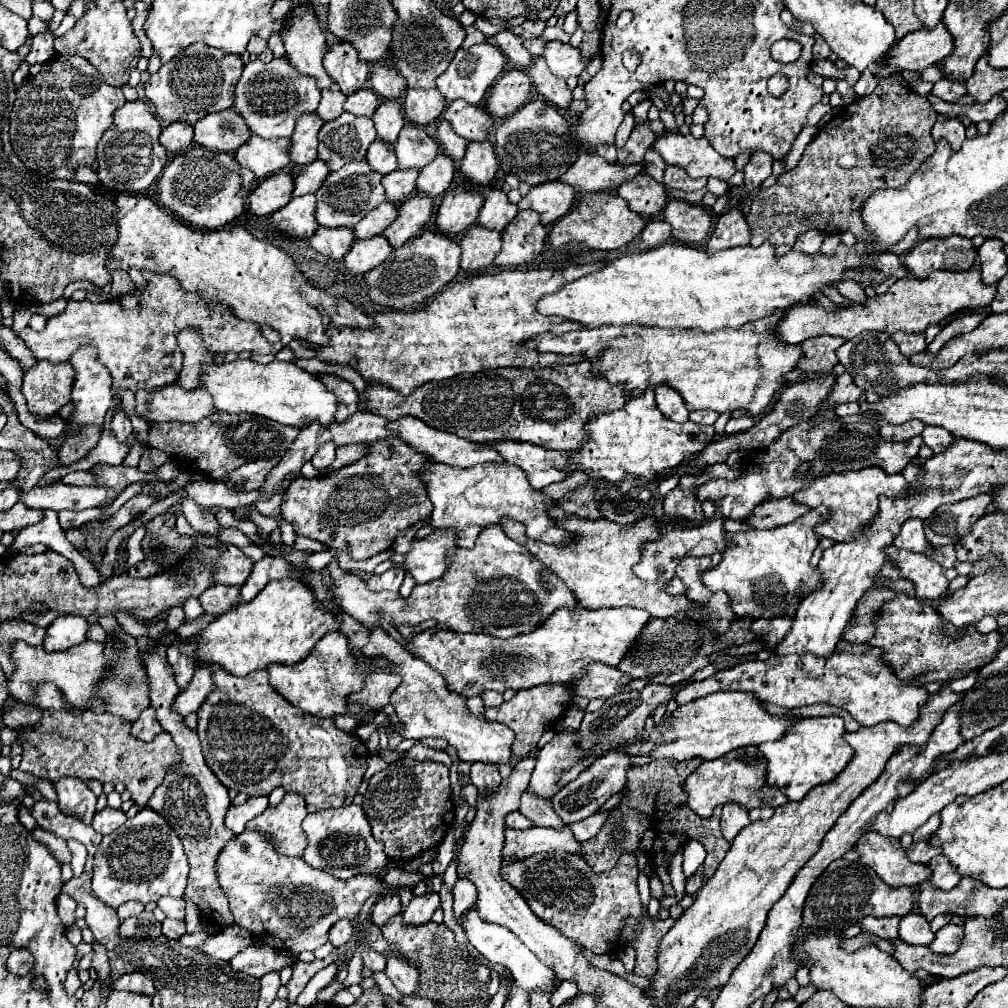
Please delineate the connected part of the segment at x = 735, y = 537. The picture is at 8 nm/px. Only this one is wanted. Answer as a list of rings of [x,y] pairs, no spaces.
[[[817,506],[785,526],[725,534],[727,548],[723,552],[723,560],[715,568],[703,572],[701,582],[713,592],[725,590],[737,616],[751,614],[753,618],[773,618],[783,614],[785,608],[795,610],[821,580],[819,570],[815,570],[809,560],[817,546],[813,526],[823,522],[825,516],[827,508]]]

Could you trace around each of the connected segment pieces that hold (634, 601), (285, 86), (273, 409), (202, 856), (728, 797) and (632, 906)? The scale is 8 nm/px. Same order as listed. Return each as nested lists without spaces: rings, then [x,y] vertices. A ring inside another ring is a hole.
[[[507,516],[501,518],[499,526],[511,540],[523,544],[549,572],[553,572],[561,578],[565,582],[565,586],[575,594],[577,604],[581,604],[581,608],[597,610],[597,608],[633,606],[633,608],[643,608],[651,616],[657,616],[657,618],[673,616],[679,610],[689,610],[689,608],[701,610],[701,606],[691,602],[687,596],[667,594],[663,590],[667,582],[645,584],[631,570],[635,560],[641,558],[641,544],[645,544],[645,540],[657,538],[653,518],[645,518],[637,526],[631,526],[631,528],[623,528],[621,524],[607,522],[603,518],[601,520],[599,518],[587,520],[587,518],[579,518],[579,516],[555,518],[555,526],[565,528],[573,538],[571,544],[563,544],[563,546],[553,546],[553,544],[545,544],[545,542],[527,538],[525,526],[509,520]]]
[[[275,58],[269,64],[253,60],[243,68],[235,90],[235,108],[245,116],[253,134],[261,138],[281,138],[293,134],[295,120],[301,114],[317,110],[319,98],[321,94],[315,80],[311,76],[301,76],[287,58]]]
[[[237,358],[221,364],[201,364],[199,388],[207,390],[213,396],[213,406],[221,412],[247,412],[297,428],[303,428],[303,422],[313,420],[331,424],[337,412],[335,394],[329,392],[317,376],[297,368],[293,362],[273,360],[269,364],[257,364],[253,360]]]
[[[163,632],[159,638],[151,638],[151,646],[147,650],[149,654],[145,654],[145,668],[149,674],[149,682],[151,682],[149,694],[151,694],[151,706],[155,708],[155,718],[163,726],[163,730],[173,736],[173,742],[181,750],[183,760],[173,772],[169,772],[169,776],[165,776],[163,784],[155,788],[155,792],[149,800],[149,808],[157,810],[159,814],[165,816],[165,820],[169,820],[171,828],[177,832],[177,836],[181,838],[181,842],[185,846],[189,866],[191,866],[185,898],[197,904],[207,923],[211,924],[212,920],[219,928],[227,928],[233,924],[233,914],[229,912],[225,894],[221,892],[221,888],[217,884],[217,874],[215,874],[217,862],[215,860],[217,860],[217,852],[221,852],[221,848],[235,836],[223,824],[231,798],[227,794],[227,788],[217,780],[217,776],[213,776],[211,768],[207,768],[203,754],[201,754],[201,744],[199,744],[197,732],[189,730],[183,724],[183,718],[171,712],[171,704],[179,692],[179,686],[173,678],[173,668],[169,666],[167,656],[165,656],[165,648],[167,648],[165,636],[167,634],[169,632]]]
[[[757,746],[737,748],[729,752],[727,756],[721,756],[711,762],[703,762],[683,784],[683,790],[689,796],[689,808],[701,816],[709,818],[715,806],[723,806],[727,802],[737,802],[743,808],[765,808],[765,806],[777,806],[783,802],[779,790],[775,786],[769,786],[765,780],[765,758],[761,756]]]
[[[541,852],[537,856],[529,856],[515,864],[509,864],[501,870],[501,876],[521,896],[525,896],[531,910],[547,924],[559,928],[567,938],[579,942],[583,948],[595,954],[609,954],[617,951],[615,945],[632,946],[636,953],[634,974],[653,978],[657,972],[657,948],[661,938],[675,924],[673,918],[653,919],[647,908],[639,900],[637,892],[637,858],[633,854],[621,854],[615,868],[603,874],[589,872],[587,888],[593,894],[591,904],[585,908],[585,866],[581,856],[573,856],[567,852]],[[643,924],[640,936],[634,938],[634,928]]]

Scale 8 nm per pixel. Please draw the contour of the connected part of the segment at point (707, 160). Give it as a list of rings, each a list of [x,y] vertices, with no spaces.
[[[667,130],[655,140],[653,148],[659,152],[665,164],[683,168],[691,178],[727,180],[735,174],[735,162],[717,154],[707,138]]]

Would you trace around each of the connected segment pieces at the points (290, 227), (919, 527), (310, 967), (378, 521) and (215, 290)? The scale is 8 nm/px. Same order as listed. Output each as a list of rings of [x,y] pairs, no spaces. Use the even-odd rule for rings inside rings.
[[[315,194],[291,198],[291,202],[285,208],[277,210],[271,216],[273,226],[287,232],[293,238],[311,238],[319,228],[319,222],[315,218],[315,202]]]
[[[909,518],[903,522],[899,536],[893,542],[897,548],[912,551],[915,553],[925,553],[929,542],[923,532],[923,520],[919,518]]]
[[[335,948],[335,950],[333,950],[327,958],[323,958],[323,960],[313,960],[311,964],[297,962],[297,964],[293,966],[293,978],[291,978],[291,982],[287,984],[287,988],[289,988],[289,1000],[295,1002],[295,998],[303,992],[305,984],[307,984],[321,968],[337,962],[337,958],[339,958],[339,948]]]
[[[397,438],[367,442],[365,446],[367,446],[367,454],[349,466],[343,466],[319,478],[293,480],[281,502],[281,514],[293,526],[297,536],[319,540],[321,544],[327,544],[333,550],[341,550],[349,554],[349,558],[353,560],[367,560],[383,550],[389,550],[397,532],[415,524],[417,520],[431,516],[433,510],[429,498],[425,496],[425,486],[417,476],[421,464],[427,462],[429,458],[417,456],[417,452],[413,452],[407,444],[401,444],[401,440]]]
[[[105,192],[113,196],[117,206],[117,242],[113,244],[105,264],[109,270],[129,272],[129,268],[135,266],[139,270],[173,276],[187,292],[203,292],[207,302],[225,304],[237,318],[275,328],[281,334],[284,347],[290,344],[293,336],[309,340],[311,344],[329,342],[321,322],[321,312],[317,310],[319,290],[303,278],[289,254],[271,242],[257,240],[241,226],[215,232],[193,230],[145,194]],[[299,312],[305,312],[301,314],[301,320]]]

